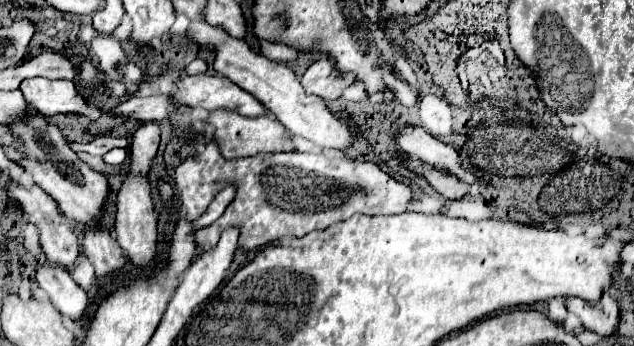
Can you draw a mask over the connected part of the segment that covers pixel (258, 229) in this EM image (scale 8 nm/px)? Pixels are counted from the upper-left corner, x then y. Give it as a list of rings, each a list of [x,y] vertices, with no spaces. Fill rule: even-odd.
[[[206,143],[204,151],[198,155],[192,155],[184,159],[174,169],[174,183],[180,195],[180,203],[186,209],[186,219],[194,221],[198,215],[206,211],[206,207],[212,203],[214,195],[222,187],[236,187],[234,201],[226,207],[224,215],[214,221],[210,227],[198,229],[194,233],[194,241],[204,251],[208,247],[216,247],[220,235],[228,227],[238,227],[238,249],[242,251],[254,251],[258,247],[264,247],[266,243],[278,243],[288,241],[290,237],[302,237],[314,229],[326,229],[334,223],[346,221],[356,213],[364,215],[398,215],[406,213],[408,205],[414,201],[412,187],[404,185],[402,181],[396,181],[388,173],[384,173],[376,163],[362,163],[362,161],[348,161],[348,159],[328,159],[322,153],[276,153],[276,155],[254,155],[254,157],[242,157],[242,159],[222,159],[222,153],[218,151],[218,143]]]

